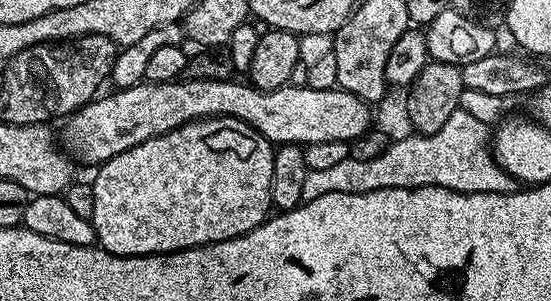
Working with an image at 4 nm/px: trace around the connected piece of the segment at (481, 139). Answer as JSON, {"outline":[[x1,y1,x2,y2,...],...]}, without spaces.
{"outline":[[461,107,449,115,445,127,436,133,421,133,392,140,390,147,377,159,358,161,350,155,341,163,329,167,326,171,313,171,308,169,305,175,305,184,301,191,304,201,321,199,326,193,368,193,369,191,381,191,382,189,416,189,417,187,445,187,458,193,518,193,520,182,513,179,495,162,493,152,493,133,487,125,475,113,470,113,467,107]]}

